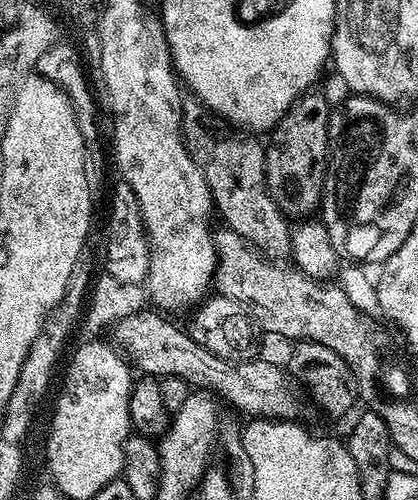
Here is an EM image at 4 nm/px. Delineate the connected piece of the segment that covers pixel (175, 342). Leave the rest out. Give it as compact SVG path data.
M142 308L111 326L122 355L138 371L141 369L142 375L158 380L167 376L179 376L190 388L214 392L222 399L225 397L235 409L253 414L249 416L256 416L261 420L305 420L301 418L308 416L311 398L306 387L280 365L264 360L229 361L217 358L207 348L200 346L182 327L180 330L163 319L166 317L160 313L148 309Z

